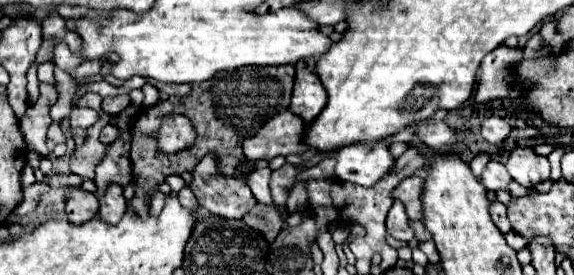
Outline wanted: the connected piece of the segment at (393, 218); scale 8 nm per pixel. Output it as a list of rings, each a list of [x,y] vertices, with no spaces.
[[[395,200],[391,210],[389,210],[389,216],[387,216],[387,232],[397,238],[397,240],[405,240],[409,242],[411,238],[415,238],[415,232],[411,230],[409,226],[409,216],[405,212],[405,204]]]

